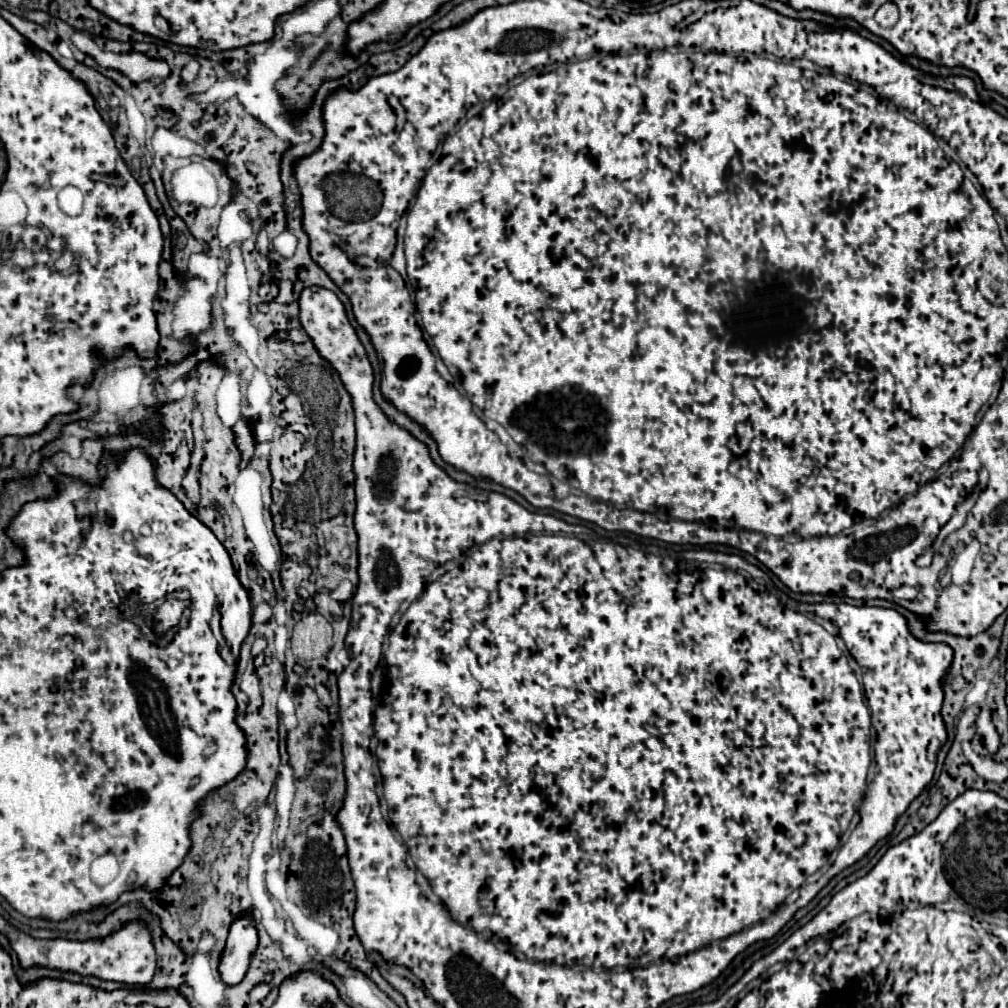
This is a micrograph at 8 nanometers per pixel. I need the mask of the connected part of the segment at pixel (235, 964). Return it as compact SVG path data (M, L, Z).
M249 914L239 916L229 928L229 936L219 958L219 974L227 986L235 986L243 980L255 948L257 930L253 918Z

